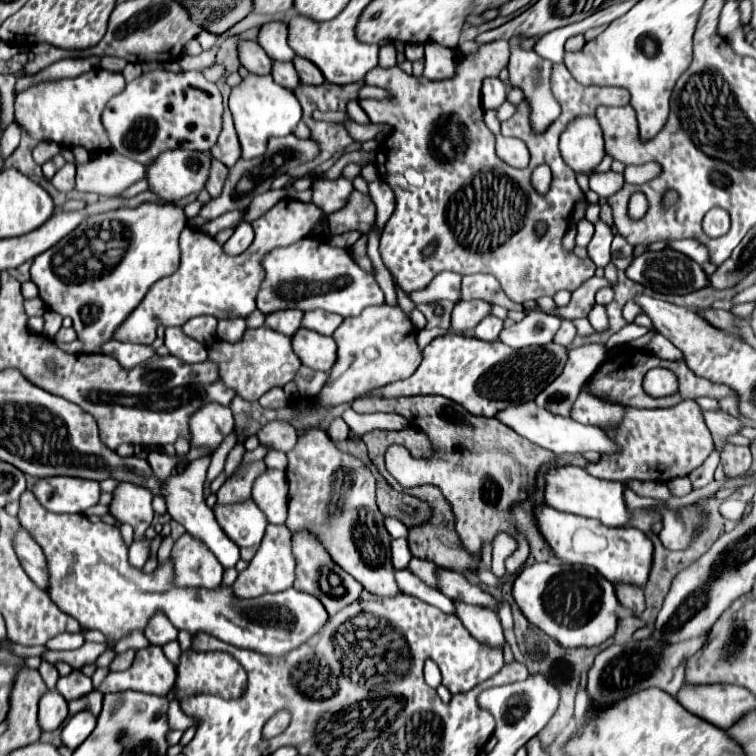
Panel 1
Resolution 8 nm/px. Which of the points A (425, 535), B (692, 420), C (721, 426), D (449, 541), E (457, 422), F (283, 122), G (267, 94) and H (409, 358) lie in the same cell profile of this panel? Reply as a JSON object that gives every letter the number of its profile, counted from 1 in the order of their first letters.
{"A":1,"B":2,"C":3,"D":1,"E":4,"F":5,"G":5,"H":6}

